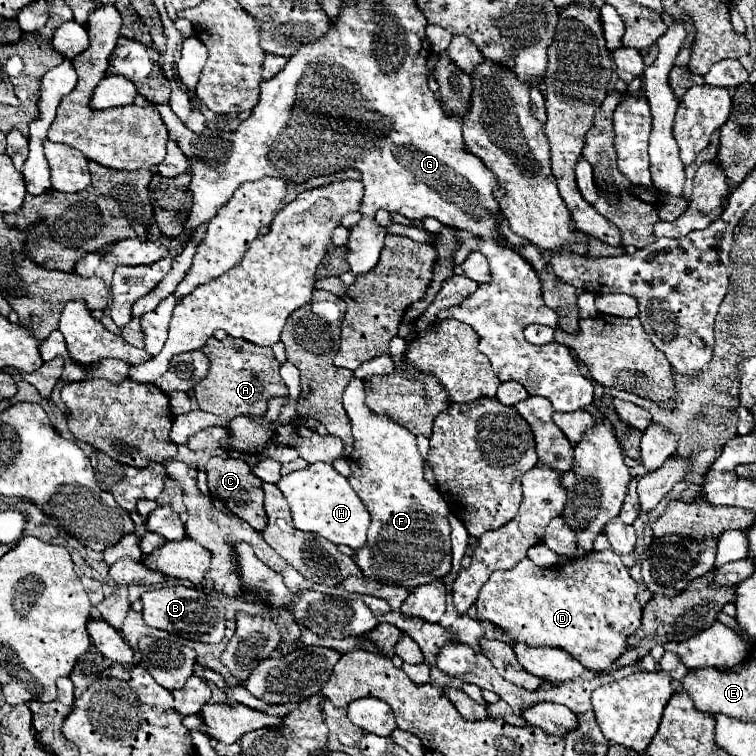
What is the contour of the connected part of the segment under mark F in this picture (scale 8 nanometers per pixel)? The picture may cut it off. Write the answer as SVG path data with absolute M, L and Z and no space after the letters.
M359 378L351 380L351 384L343 392L343 406L347 416L351 418L355 436L355 452L349 456L351 476L347 480L371 516L367 544L359 548L355 556L355 562L359 564L363 576L375 582L403 586L407 590L443 578L451 570L451 526L447 520L449 506L443 500L443 496L435 488L431 488L423 478L423 462L417 450L417 438L403 426L395 424L393 420L387 420L387 416L375 416L373 412L367 412L365 390Z

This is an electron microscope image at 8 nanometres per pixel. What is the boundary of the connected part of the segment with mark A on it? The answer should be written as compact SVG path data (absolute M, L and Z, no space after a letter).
M231 336L217 340L209 338L201 352L209 358L207 376L195 386L199 408L221 418L235 416L265 416L267 402L275 396L287 396L287 386L279 376L279 362L271 348L251 344L247 340L235 340Z

